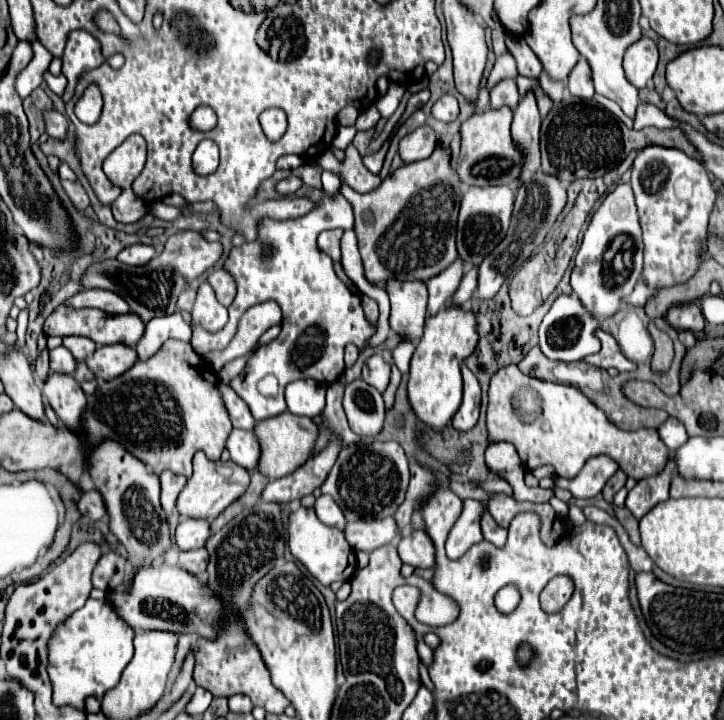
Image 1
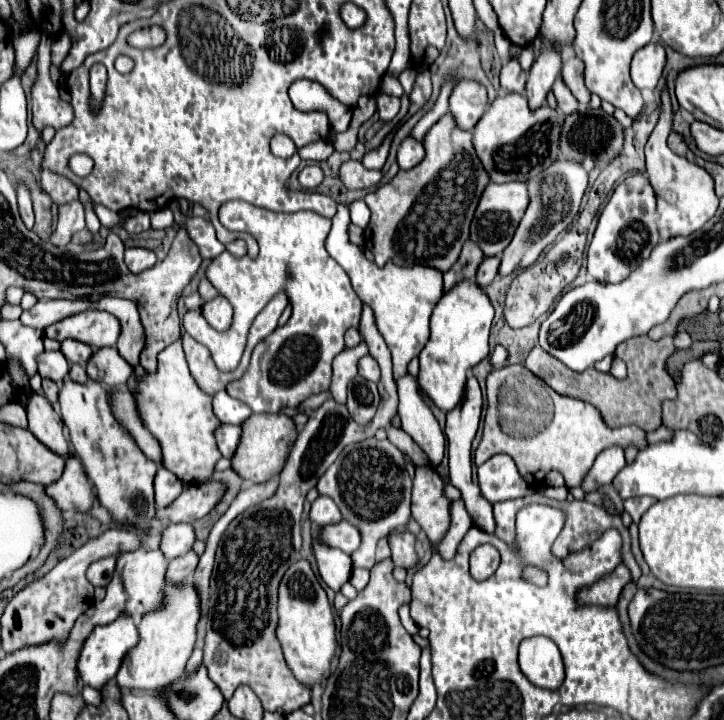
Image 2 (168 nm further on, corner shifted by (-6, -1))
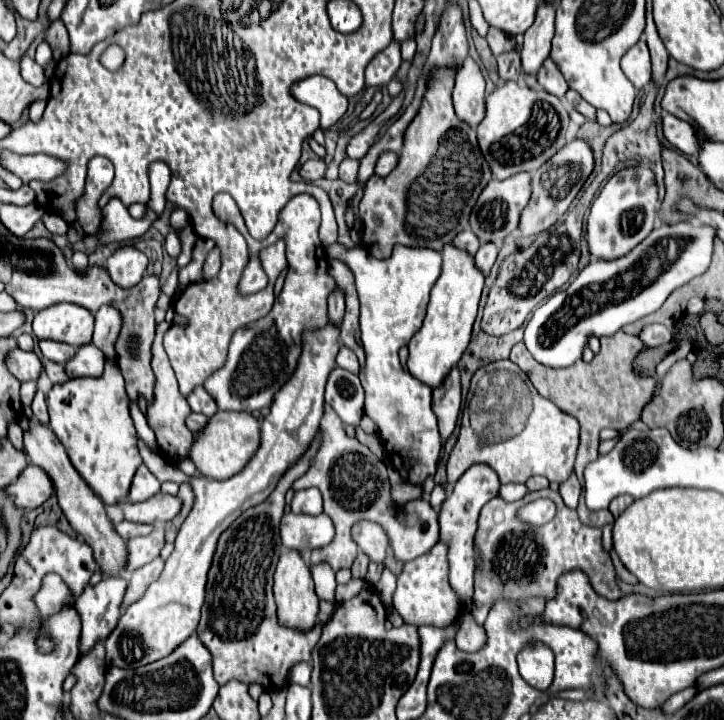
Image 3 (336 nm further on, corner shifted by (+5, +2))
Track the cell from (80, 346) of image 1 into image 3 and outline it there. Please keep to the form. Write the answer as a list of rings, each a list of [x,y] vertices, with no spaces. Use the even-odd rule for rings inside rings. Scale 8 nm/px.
[[[39,341],[41,353],[45,359],[51,359],[55,363],[65,365],[73,355],[75,355],[75,347],[67,345],[67,343],[57,343],[57,341]]]

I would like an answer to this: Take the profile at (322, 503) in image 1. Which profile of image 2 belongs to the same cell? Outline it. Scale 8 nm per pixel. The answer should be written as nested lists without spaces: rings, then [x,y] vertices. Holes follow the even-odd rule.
[[[318,496],[312,502],[312,510],[310,510],[310,522],[314,526],[324,526],[324,524],[336,524],[342,520],[342,514],[338,510],[338,506],[334,504],[334,500],[330,496]]]

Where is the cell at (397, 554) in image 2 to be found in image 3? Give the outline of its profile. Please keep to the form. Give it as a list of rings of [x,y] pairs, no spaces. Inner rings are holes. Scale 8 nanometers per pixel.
[[[361,521],[353,527],[353,539],[361,547],[361,551],[365,551],[371,557],[371,561],[375,563],[385,561],[389,549],[389,537],[385,537],[385,529],[381,529],[381,525]]]

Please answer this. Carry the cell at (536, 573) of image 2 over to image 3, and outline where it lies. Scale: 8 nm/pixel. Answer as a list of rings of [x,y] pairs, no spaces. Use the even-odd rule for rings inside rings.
[[[541,489],[527,493],[523,499],[507,503],[501,497],[491,499],[483,509],[479,517],[479,529],[475,535],[475,545],[479,553],[483,555],[483,571],[475,573],[475,595],[471,613],[479,625],[483,625],[483,619],[487,617],[487,611],[499,595],[505,595],[507,599],[523,599],[533,595],[543,595],[547,599],[555,597],[555,583],[557,577],[571,569],[581,569],[589,575],[593,589],[607,599],[619,599],[621,591],[617,585],[617,573],[613,567],[613,561],[609,553],[605,553],[601,543],[601,529],[583,525],[577,517],[575,509],[569,509],[561,495],[553,489]],[[549,497],[557,503],[557,515],[553,521],[541,527],[541,531],[529,531],[527,525],[517,521],[515,513],[521,505],[539,499]],[[533,543],[537,555],[533,555]]]

